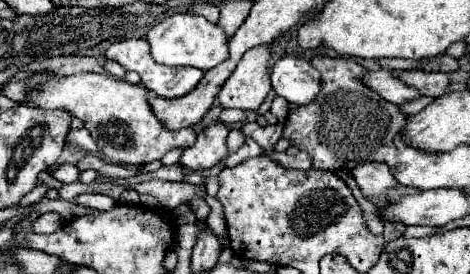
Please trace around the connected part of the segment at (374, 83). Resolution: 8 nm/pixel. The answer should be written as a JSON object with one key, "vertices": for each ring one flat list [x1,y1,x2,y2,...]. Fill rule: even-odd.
{"vertices":[[367,72,363,82,375,90,381,98,393,102,393,104,405,104,411,100,417,100,421,94,417,88,401,82,395,72]]}

